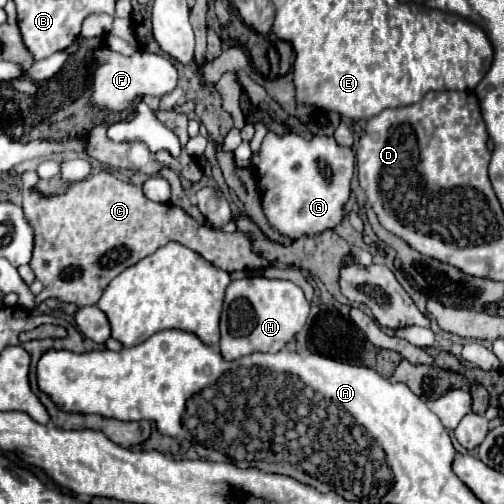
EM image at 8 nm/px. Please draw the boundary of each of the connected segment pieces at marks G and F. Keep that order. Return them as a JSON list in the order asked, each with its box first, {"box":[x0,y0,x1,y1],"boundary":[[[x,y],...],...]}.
[{"box":[251,131,355,241],"boundary":[[[269,131],[269,133],[265,135],[265,139],[263,139],[263,143],[261,143],[261,147],[259,147],[259,151],[251,155],[251,165],[255,167],[255,177],[257,177],[259,193],[263,191],[261,209],[263,209],[263,213],[265,213],[269,225],[271,225],[275,231],[279,231],[283,237],[295,241],[295,239],[299,239],[299,237],[303,237],[303,235],[311,235],[311,237],[313,237],[313,235],[321,235],[323,231],[333,229],[335,225],[339,225],[339,223],[343,221],[343,217],[345,217],[345,203],[349,201],[349,195],[351,195],[351,187],[349,187],[349,185],[351,185],[351,177],[353,177],[353,171],[355,171],[355,155],[353,155],[353,151],[351,151],[349,147],[339,147],[339,145],[335,143],[333,137],[313,137],[313,139],[303,139],[303,137],[295,135],[295,133],[287,133],[287,135],[279,137],[279,135],[275,135],[275,133]]]},{"box":[91,49,177,111],"boundary":[[[103,49],[103,51],[95,51],[95,55],[91,55],[91,61],[95,63],[91,103],[95,103],[95,107],[103,107],[109,111],[127,109],[135,97],[143,97],[143,95],[161,97],[165,93],[171,93],[177,85],[175,65],[167,57],[157,53],[137,51],[135,55],[125,57],[111,49]]]}]

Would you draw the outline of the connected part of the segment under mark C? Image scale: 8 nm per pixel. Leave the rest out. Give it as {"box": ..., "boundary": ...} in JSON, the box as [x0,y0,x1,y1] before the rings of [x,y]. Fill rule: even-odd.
{"box":[21,171,267,307],"boundary":[[[25,171],[21,181],[23,213],[35,235],[33,259],[29,265],[43,283],[43,291],[37,295],[39,303],[55,297],[63,303],[75,303],[77,307],[95,305],[111,279],[169,241],[187,245],[227,273],[235,269],[253,271],[257,267],[267,267],[267,261],[251,251],[249,239],[241,231],[225,233],[199,225],[183,209],[171,203],[153,203],[143,195],[141,187],[121,181],[107,171],[69,185],[67,193],[59,197],[41,197],[33,189],[37,183],[35,171]]]}

